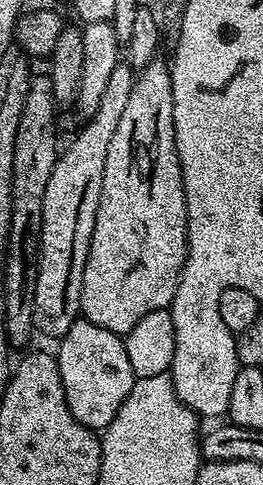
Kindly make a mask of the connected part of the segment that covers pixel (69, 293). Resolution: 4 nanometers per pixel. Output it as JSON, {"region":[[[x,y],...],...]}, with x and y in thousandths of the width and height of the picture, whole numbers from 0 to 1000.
{"region":[[[460,130],[433,138],[433,148],[422,151],[418,163],[403,169],[403,188],[388,194],[388,206],[373,210],[373,229],[357,229],[357,237],[331,243],[316,252],[319,258],[289,274],[289,285],[259,299],[259,309],[232,313],[205,336],[205,353],[190,353],[190,377],[175,377],[175,402],[160,410],[160,435],[152,437],[152,454],[144,458],[144,480],[152,472],[152,548],[133,548],[129,555],[129,586],[118,590],[114,602],[122,608],[122,668],[141,680],[152,678],[183,695],[224,699],[240,695],[251,682],[266,682],[266,674],[308,652],[304,619],[312,616],[312,567],[327,551],[327,534],[342,518],[342,493],[357,485],[357,460],[365,458],[365,437],[373,435],[373,419],[380,416],[380,396],[388,394],[388,353],[403,344],[403,311],[418,303],[418,287],[433,287],[433,268],[449,264],[449,254],[464,247],[464,235],[494,204],[494,186],[506,184],[517,169],[517,151],[498,134]]]}

